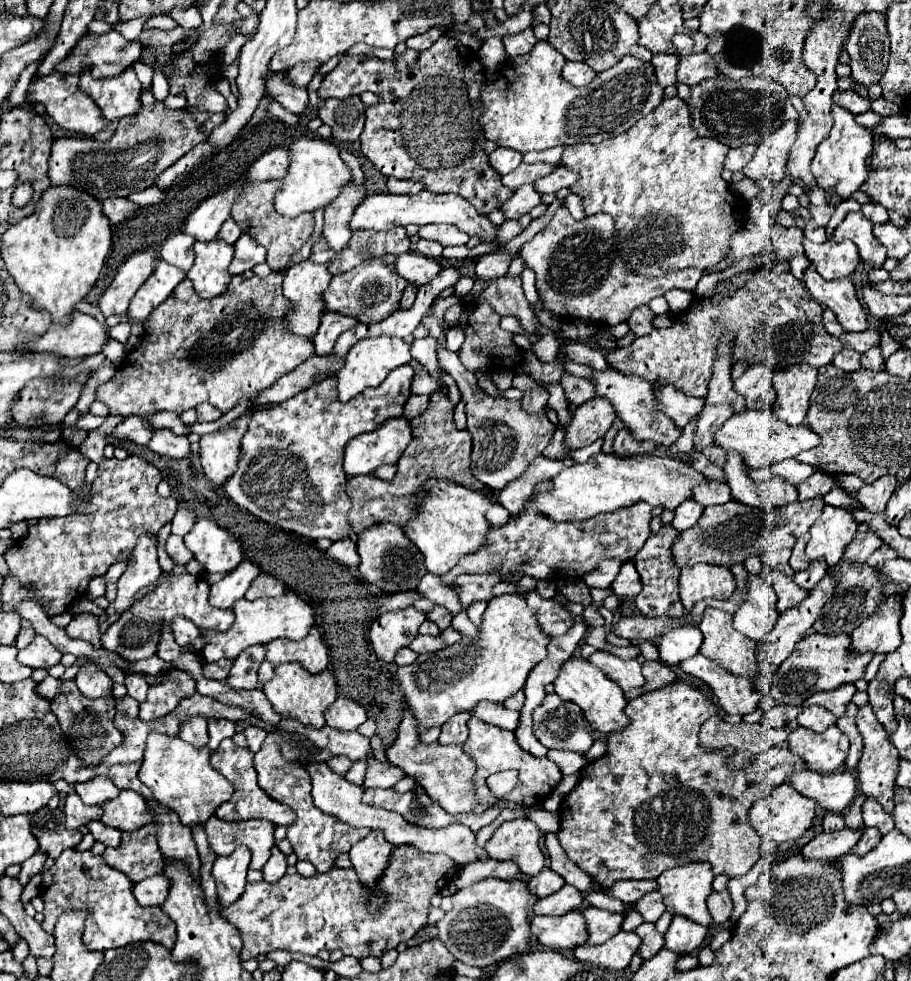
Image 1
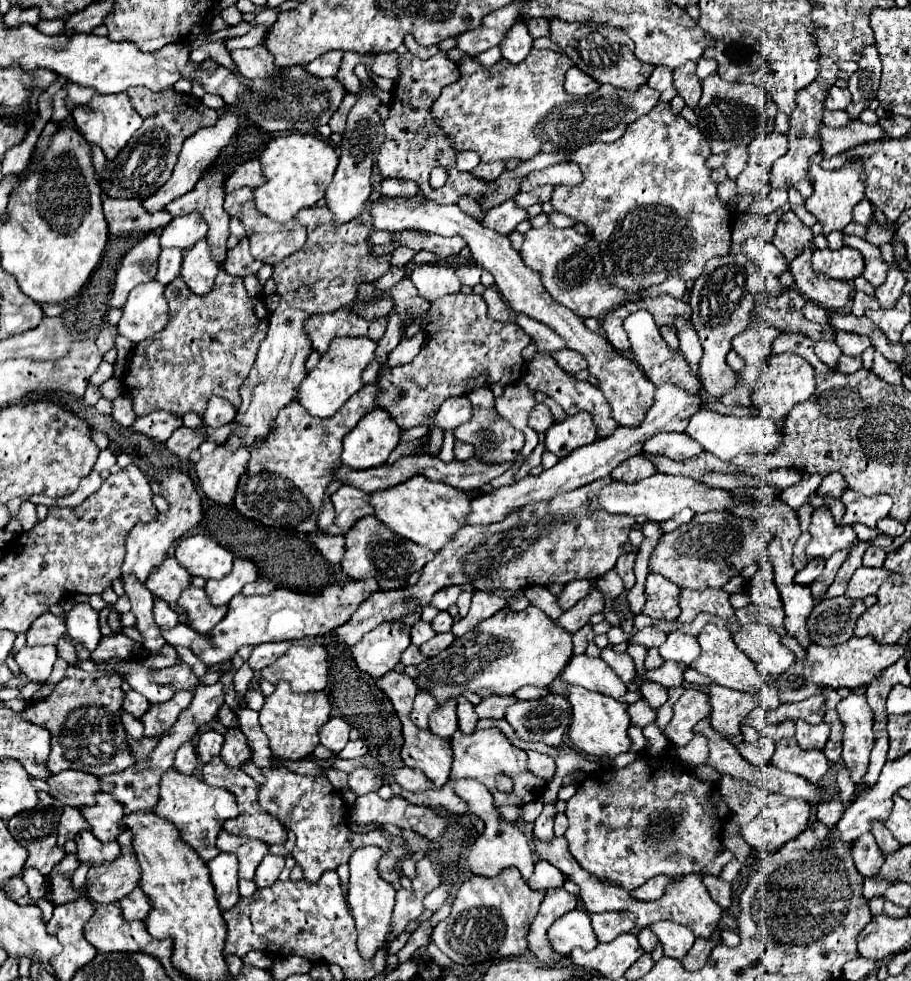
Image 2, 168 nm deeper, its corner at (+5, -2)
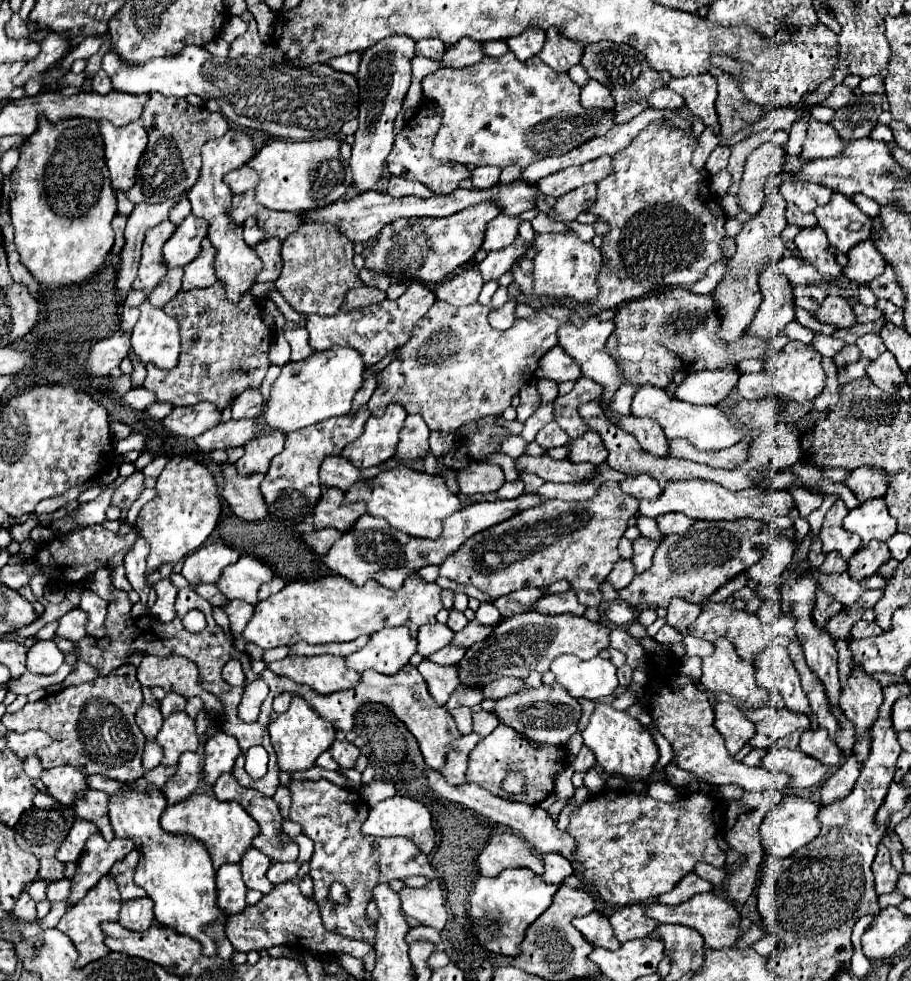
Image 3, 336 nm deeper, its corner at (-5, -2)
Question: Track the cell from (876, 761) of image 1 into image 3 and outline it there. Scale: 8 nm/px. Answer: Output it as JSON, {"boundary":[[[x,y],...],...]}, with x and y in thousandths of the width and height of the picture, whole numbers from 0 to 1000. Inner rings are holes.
{"boundary":[[[935,678],[935,686],[931,688],[931,694],[922,704],[922,723],[937,737],[940,749],[955,745],[955,735],[964,731],[966,719],[966,696],[957,688],[946,686],[946,682],[940,682],[940,678]]]}

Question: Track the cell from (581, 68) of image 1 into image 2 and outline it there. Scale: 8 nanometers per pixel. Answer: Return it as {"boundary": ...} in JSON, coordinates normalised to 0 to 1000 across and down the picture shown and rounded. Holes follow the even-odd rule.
{"boundary":[[[626,68],[623,74],[621,74],[621,85],[619,85],[619,91],[623,95],[630,95],[630,97],[645,97],[645,95],[652,95],[659,87],[645,78],[641,72],[637,72],[634,68]]]}

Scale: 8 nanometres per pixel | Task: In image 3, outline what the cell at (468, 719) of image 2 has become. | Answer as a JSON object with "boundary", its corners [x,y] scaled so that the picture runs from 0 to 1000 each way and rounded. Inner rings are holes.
{"boundary":[[[501,721],[494,727],[496,727],[496,731],[501,735],[501,741],[507,749],[518,747],[518,725],[514,721]]]}

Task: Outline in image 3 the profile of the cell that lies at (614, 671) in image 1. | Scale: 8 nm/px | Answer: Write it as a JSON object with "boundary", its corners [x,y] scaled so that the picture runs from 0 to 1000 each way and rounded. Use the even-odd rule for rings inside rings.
{"boundary":[[[617,668],[606,674],[604,682],[610,688],[610,694],[617,696],[632,713],[652,715],[670,708],[678,700],[676,680],[670,672],[650,670],[639,674],[632,668]]]}

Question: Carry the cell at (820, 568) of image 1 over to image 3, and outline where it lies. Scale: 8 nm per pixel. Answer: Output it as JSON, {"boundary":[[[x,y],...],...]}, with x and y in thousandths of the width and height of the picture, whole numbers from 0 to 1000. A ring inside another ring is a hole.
{"boundary":[[[909,564],[907,572],[898,578],[900,584],[924,584],[931,580],[931,574],[920,564]]]}

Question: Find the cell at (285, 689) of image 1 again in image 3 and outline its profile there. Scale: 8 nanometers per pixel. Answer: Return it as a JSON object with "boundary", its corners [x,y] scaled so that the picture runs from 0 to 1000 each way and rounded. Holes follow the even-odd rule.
{"boundary":[[[321,710],[318,723],[305,729],[305,733],[296,739],[296,751],[299,751],[299,761],[303,766],[303,772],[305,772],[305,782],[316,788],[336,786],[345,782],[349,770],[362,764],[367,755],[367,747],[369,743],[360,735],[353,735],[353,731],[347,731],[345,723],[340,723],[336,715],[332,715],[329,710]]]}

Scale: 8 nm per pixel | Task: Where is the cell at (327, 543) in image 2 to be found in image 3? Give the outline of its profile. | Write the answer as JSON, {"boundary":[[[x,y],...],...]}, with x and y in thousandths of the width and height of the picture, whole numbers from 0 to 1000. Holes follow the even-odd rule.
{"boundary":[[[351,539],[351,541],[342,541],[342,543],[334,543],[332,551],[340,560],[345,560],[345,564],[356,566],[356,564],[360,564],[360,560],[369,551],[369,547],[375,547],[373,541],[369,541],[369,539]]]}

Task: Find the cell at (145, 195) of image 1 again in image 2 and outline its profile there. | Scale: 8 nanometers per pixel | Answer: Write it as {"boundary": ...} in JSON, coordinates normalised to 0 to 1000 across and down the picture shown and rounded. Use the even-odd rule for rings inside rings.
{"boundary":[[[224,176],[222,182],[215,187],[215,191],[200,199],[198,203],[187,205],[180,215],[184,215],[189,221],[204,219],[211,215],[220,215],[226,223],[231,235],[228,235],[228,248],[233,250],[233,262],[246,268],[248,262],[248,244],[250,244],[250,217],[246,215],[246,193],[244,193],[246,180],[239,176]]]}

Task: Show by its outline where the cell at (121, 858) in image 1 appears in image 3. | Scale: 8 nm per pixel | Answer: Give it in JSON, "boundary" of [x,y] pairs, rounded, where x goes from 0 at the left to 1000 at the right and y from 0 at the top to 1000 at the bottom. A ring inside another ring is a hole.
{"boundary":[[[145,865],[134,878],[127,878],[125,886],[121,886],[121,892],[127,896],[130,906],[134,910],[134,918],[160,914],[160,908],[151,908],[151,902],[147,902],[147,886],[149,886],[149,865]]]}

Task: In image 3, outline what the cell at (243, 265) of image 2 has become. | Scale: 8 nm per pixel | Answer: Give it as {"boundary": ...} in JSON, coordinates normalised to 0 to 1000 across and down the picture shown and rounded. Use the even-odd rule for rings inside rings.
{"boundary":[[[299,242],[294,246],[288,246],[279,252],[281,260],[288,264],[290,274],[283,280],[285,288],[301,288],[307,278],[310,278],[310,262],[307,262],[307,254],[310,254],[310,246],[305,246],[305,242]]]}

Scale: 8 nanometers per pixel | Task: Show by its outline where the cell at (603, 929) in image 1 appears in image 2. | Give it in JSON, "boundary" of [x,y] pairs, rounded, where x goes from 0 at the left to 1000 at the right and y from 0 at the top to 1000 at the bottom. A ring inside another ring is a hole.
{"boundary":[[[665,929],[665,931],[648,931],[650,947],[659,961],[667,961],[676,957],[683,951],[689,951],[696,945],[696,931],[678,931],[678,929]]]}

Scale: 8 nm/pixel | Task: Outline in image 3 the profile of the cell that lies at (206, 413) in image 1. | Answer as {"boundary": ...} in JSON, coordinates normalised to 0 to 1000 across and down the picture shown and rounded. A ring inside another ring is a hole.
{"boundary":[[[283,394],[270,397],[268,401],[263,401],[263,403],[257,407],[255,427],[274,427],[274,425],[283,423],[285,417],[288,417],[288,413],[290,413],[288,409],[290,409],[290,403],[285,401]]]}

